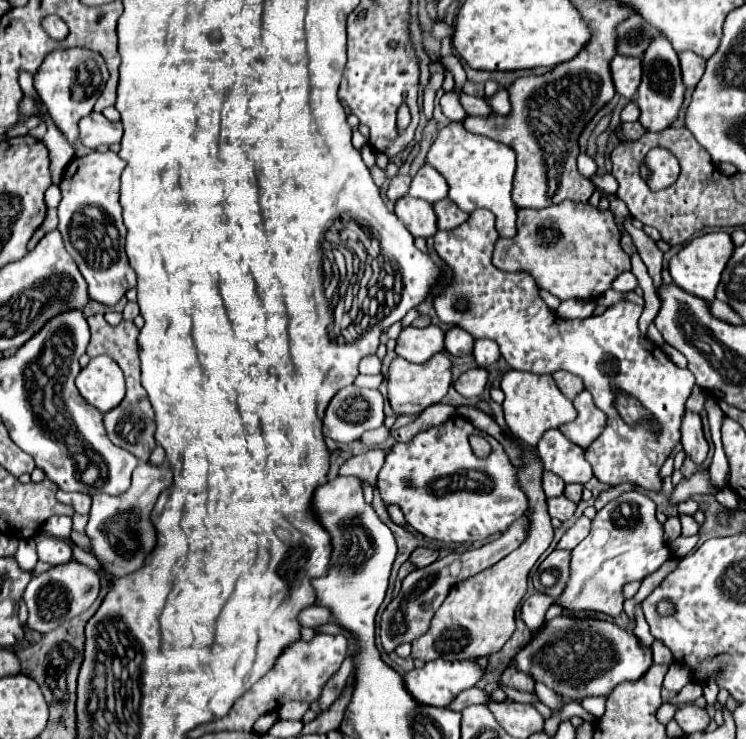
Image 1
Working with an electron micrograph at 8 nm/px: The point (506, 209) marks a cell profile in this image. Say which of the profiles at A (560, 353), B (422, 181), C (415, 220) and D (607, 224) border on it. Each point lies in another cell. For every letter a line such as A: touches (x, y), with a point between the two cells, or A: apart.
A: touches (493, 214)
B: touches (441, 176)
C: apart
D: touches (515, 226)

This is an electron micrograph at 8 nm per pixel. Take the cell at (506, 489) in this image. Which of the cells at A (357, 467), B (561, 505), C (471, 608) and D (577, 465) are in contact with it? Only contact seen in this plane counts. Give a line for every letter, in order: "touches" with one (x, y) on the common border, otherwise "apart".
A: touches (381, 467)
B: apart
C: touches (521, 489)
D: apart

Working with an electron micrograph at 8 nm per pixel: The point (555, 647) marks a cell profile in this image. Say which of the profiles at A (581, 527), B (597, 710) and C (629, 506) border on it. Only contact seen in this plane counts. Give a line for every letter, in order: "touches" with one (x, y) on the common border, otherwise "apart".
A: apart
B: touches (593, 696)
C: touches (572, 612)

